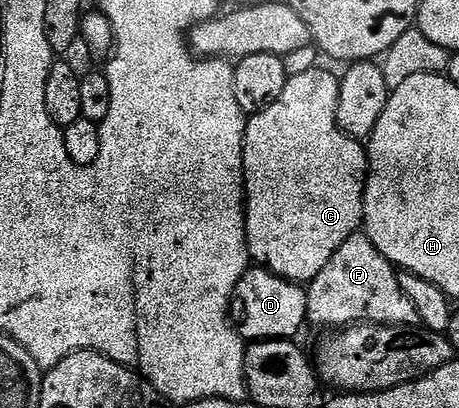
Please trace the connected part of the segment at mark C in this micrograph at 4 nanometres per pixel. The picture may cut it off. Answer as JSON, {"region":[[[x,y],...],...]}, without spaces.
{"region":[[[323,66],[306,70],[306,74],[288,77],[282,94],[266,110],[251,113],[244,125],[244,225],[246,226],[246,242],[248,243],[249,257],[259,267],[269,268],[287,280],[295,280],[297,284],[307,285],[318,274],[322,274],[322,266],[334,258],[334,250],[346,242],[346,238],[357,235],[364,223],[364,184],[368,180],[368,153],[365,145],[355,136],[346,136],[338,126],[338,90],[340,82],[337,73],[327,72]]]}

